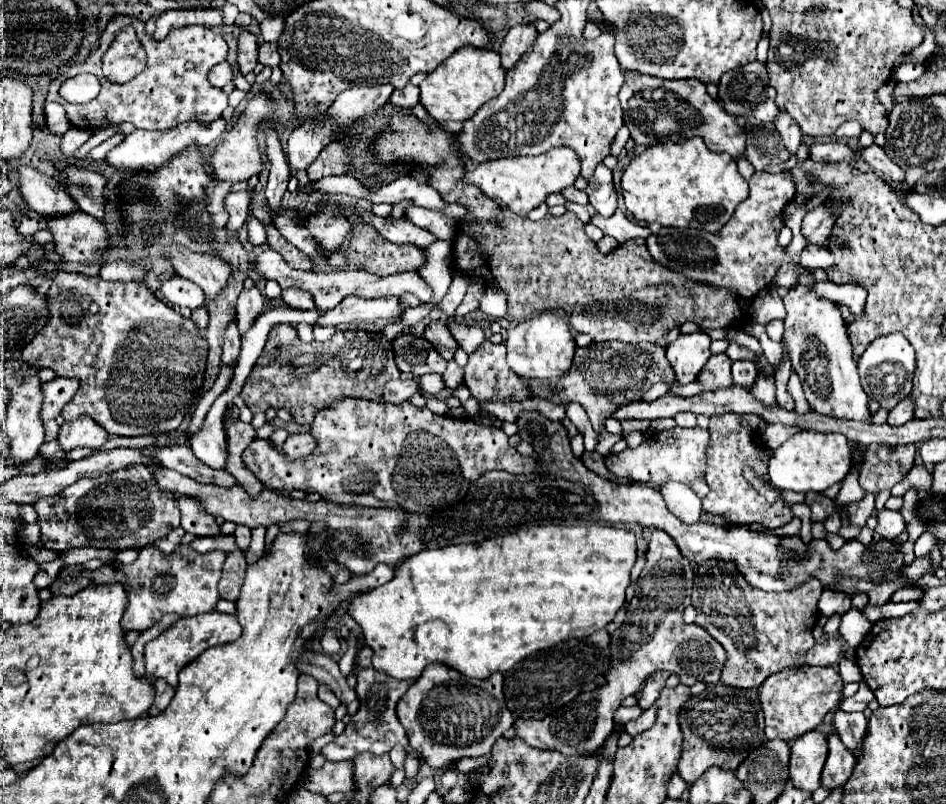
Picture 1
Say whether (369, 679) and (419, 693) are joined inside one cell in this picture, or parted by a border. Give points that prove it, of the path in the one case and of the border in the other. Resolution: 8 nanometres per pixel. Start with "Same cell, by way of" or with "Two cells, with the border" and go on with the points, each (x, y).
Two cells, with the border (414, 752), (409, 747), (406, 731), (398, 720), (396, 706), (400, 698), (408, 691), (408, 688), (415, 684), (415, 679)

